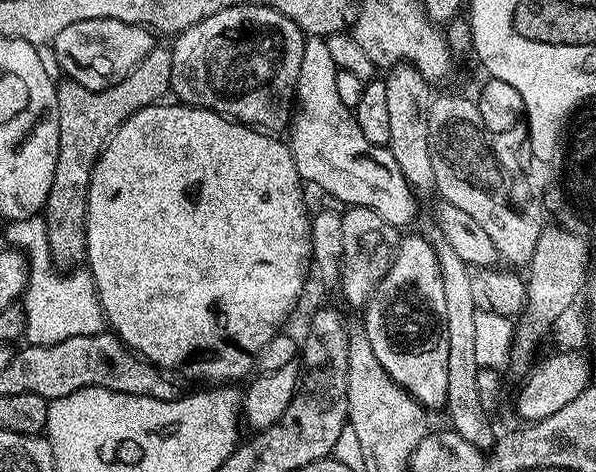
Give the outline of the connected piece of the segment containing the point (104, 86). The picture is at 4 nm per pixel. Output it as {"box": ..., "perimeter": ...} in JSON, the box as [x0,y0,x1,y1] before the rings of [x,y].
{"box":[51,19,151,91],"perimeter":[[[92,19],[67,25],[59,37],[55,37],[51,50],[57,54],[57,63],[66,80],[86,87],[88,91],[106,91],[109,87],[123,82],[147,57],[151,49],[150,32],[144,27],[135,27],[130,23],[114,19]]]}

